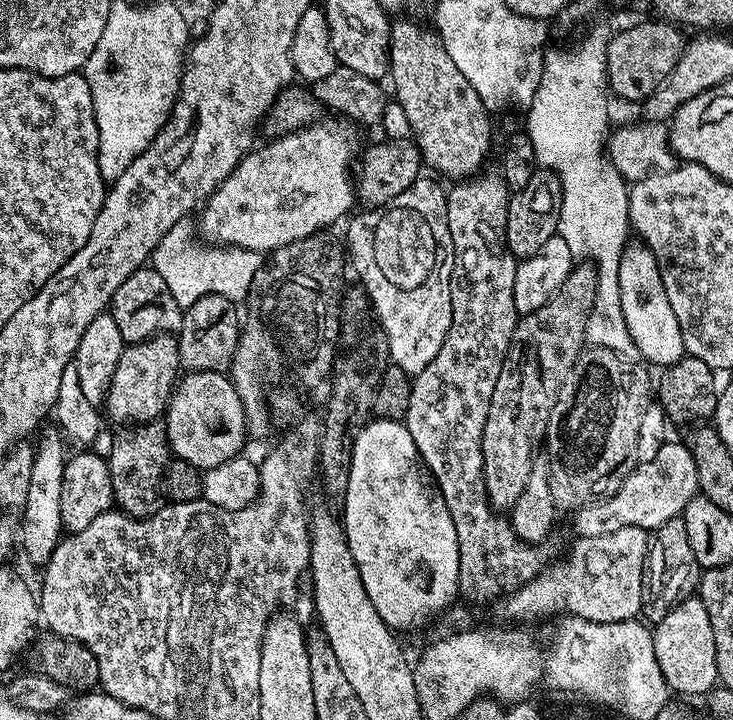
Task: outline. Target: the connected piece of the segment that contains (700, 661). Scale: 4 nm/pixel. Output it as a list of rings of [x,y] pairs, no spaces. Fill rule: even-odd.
[[[693,603],[692,612],[688,606],[677,606],[655,621],[651,629],[654,642],[654,656],[662,678],[673,693],[681,692],[684,696],[703,697],[717,687],[716,661],[710,651],[710,636],[705,624],[708,618],[704,605]]]

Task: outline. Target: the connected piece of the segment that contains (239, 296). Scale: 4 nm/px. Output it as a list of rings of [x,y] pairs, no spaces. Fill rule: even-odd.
[[[187,219],[179,220],[157,242],[150,257],[151,267],[155,268],[158,274],[162,274],[162,282],[166,282],[166,290],[170,290],[177,309],[186,309],[194,302],[198,302],[198,298],[210,294],[218,294],[237,302],[244,302],[251,283],[254,282],[255,271],[261,268],[261,253],[247,253],[243,248],[217,246],[212,242],[199,244],[192,237],[192,228],[188,223]]]

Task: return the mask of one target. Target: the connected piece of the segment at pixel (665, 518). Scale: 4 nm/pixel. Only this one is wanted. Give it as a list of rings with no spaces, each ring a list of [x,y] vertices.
[[[665,442],[662,450],[658,450],[653,460],[645,464],[637,464],[633,468],[632,473],[624,479],[622,486],[616,492],[620,500],[636,494],[636,506],[638,504],[646,506],[648,520],[642,522],[642,529],[655,530],[666,522],[677,519],[698,492],[698,474],[687,443]]]

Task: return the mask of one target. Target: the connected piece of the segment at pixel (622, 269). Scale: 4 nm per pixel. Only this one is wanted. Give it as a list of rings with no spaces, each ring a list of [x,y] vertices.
[[[643,242],[629,243],[620,255],[617,266],[617,282],[620,291],[622,318],[625,319],[625,331],[632,339],[631,347],[640,351],[640,356],[649,365],[667,366],[683,360],[686,353],[682,342],[682,330],[678,330],[678,318],[674,318],[674,310],[670,302],[663,298],[651,300],[648,296],[639,296],[636,288],[643,284],[662,285],[662,274],[658,262]]]

